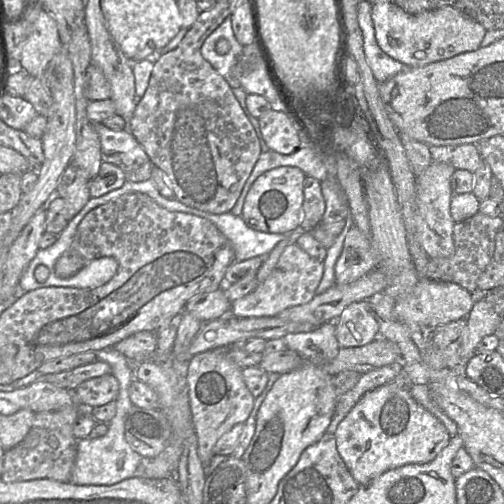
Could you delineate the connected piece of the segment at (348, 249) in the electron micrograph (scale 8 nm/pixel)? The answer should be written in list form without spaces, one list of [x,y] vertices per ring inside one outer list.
[[[353,226],[346,236],[343,250],[335,264],[336,284],[354,282],[377,267],[377,253],[370,241]]]

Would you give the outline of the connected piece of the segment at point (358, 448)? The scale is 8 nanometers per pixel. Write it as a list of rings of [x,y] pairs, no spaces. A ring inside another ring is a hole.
[[[388,383],[367,392],[338,425],[334,433],[338,453],[360,486],[369,484],[388,470],[408,464],[429,463],[449,443],[451,436],[444,424],[413,398],[409,388]]]

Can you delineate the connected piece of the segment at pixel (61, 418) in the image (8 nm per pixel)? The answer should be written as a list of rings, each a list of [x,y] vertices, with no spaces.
[[[75,406],[36,413],[24,440],[5,451],[1,479],[9,483],[44,478],[69,482],[78,444],[78,439],[73,435],[73,425],[79,415],[80,411]]]

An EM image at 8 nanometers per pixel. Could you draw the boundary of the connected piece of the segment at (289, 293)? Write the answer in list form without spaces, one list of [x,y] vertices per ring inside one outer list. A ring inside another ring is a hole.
[[[297,243],[289,244],[270,275],[246,296],[232,302],[230,313],[236,317],[277,316],[290,307],[310,302],[321,282],[324,264],[311,257]]]

